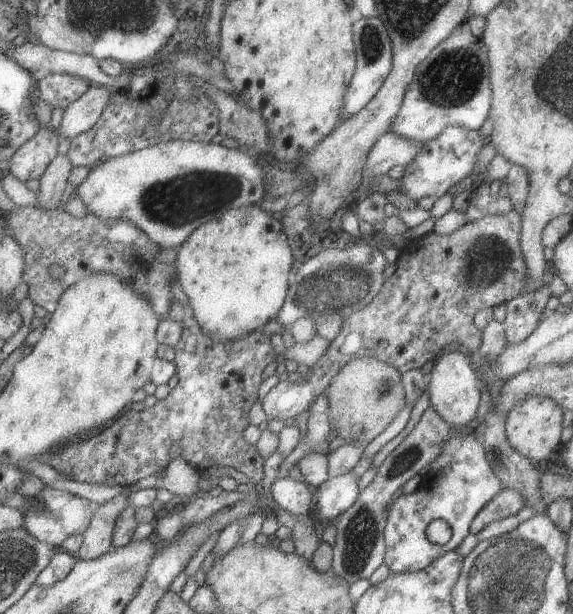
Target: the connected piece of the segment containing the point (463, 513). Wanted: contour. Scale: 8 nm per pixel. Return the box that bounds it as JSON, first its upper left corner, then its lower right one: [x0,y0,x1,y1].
[385,428,503,573]

